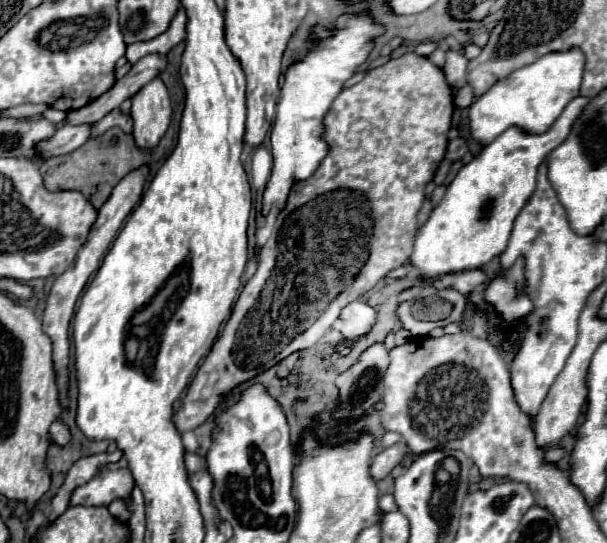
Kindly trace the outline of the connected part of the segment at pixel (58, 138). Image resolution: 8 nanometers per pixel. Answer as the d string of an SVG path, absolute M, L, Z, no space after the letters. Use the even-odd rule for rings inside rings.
M65 123L57 129L55 137L51 137L51 141L45 141L43 145L39 145L39 149L45 157L67 155L67 153L75 151L77 147L81 147L91 137L91 129L93 129L93 123L81 123L81 125Z

